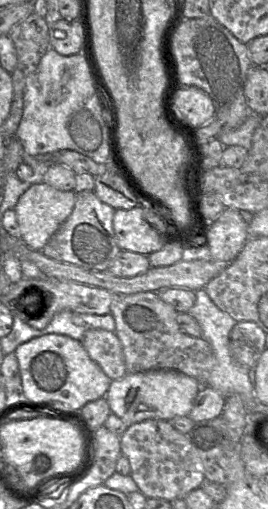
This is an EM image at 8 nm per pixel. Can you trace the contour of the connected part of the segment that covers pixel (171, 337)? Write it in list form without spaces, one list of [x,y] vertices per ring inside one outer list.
[[[156,292],[114,294],[110,314],[116,323],[115,333],[122,345],[127,373],[177,370],[195,378],[201,386],[206,386],[215,365],[213,349],[203,338],[183,333],[176,320],[177,313]]]

